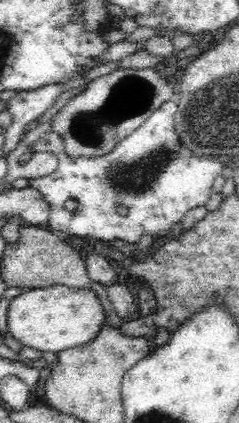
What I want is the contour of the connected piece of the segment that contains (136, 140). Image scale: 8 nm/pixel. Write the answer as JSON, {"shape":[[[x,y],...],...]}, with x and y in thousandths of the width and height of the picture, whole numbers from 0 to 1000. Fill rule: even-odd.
{"shape":[[[732,217],[728,227],[686,241],[661,260],[565,314],[540,317],[540,326],[506,331],[490,350],[423,374],[305,374],[268,350],[259,331],[230,314],[197,312],[176,319],[134,345],[117,350],[130,364],[155,359],[213,359],[247,371],[247,397],[172,421],[117,423],[117,444],[155,452],[172,470],[188,475],[205,494],[192,532],[209,532],[243,556],[293,565],[301,560],[431,567],[523,567],[536,577],[573,577],[607,553],[636,558],[690,558],[711,546],[736,551],[749,544],[753,520],[824,487],[858,487],[883,468],[883,444],[900,435],[900,421],[925,411],[933,388],[925,376],[833,371],[757,345],[741,319],[724,310],[728,274],[745,260],[753,229]],[[322,468],[339,478],[331,496],[314,506],[255,496],[255,487],[289,473]],[[490,482],[531,487],[536,501],[506,508],[490,499]]]}

